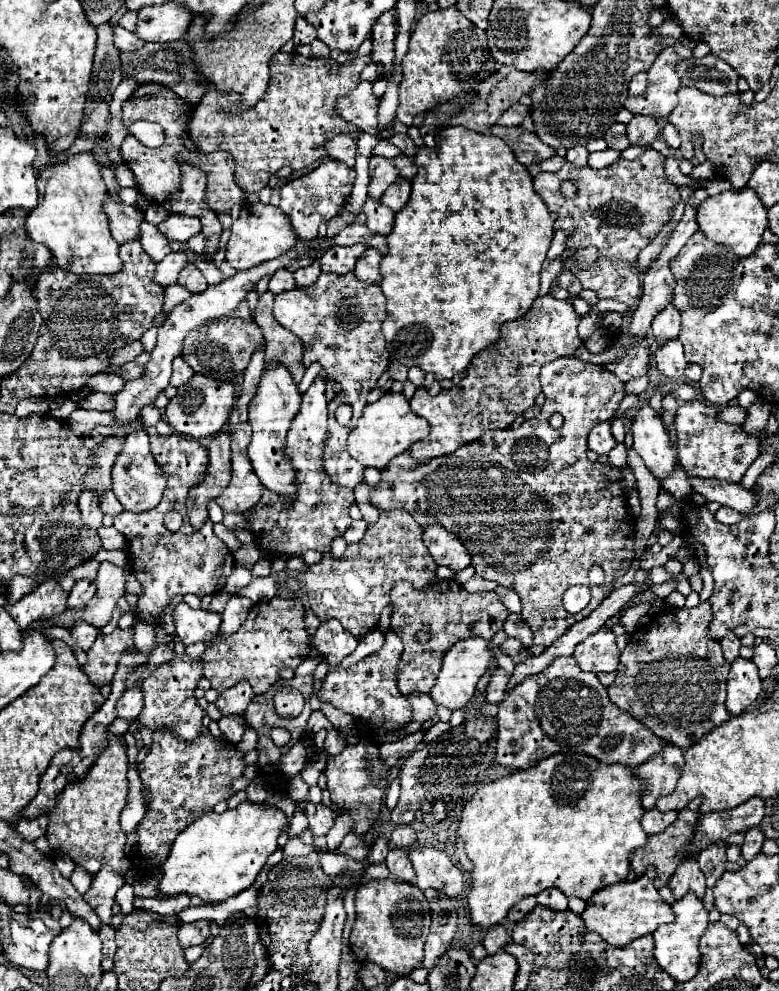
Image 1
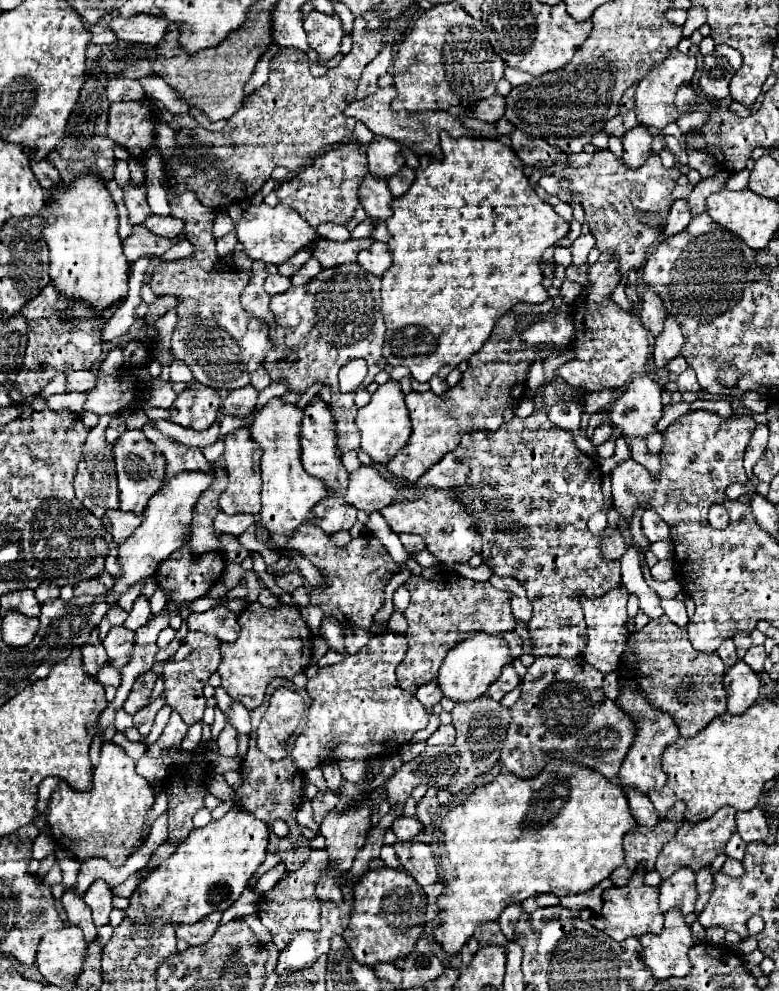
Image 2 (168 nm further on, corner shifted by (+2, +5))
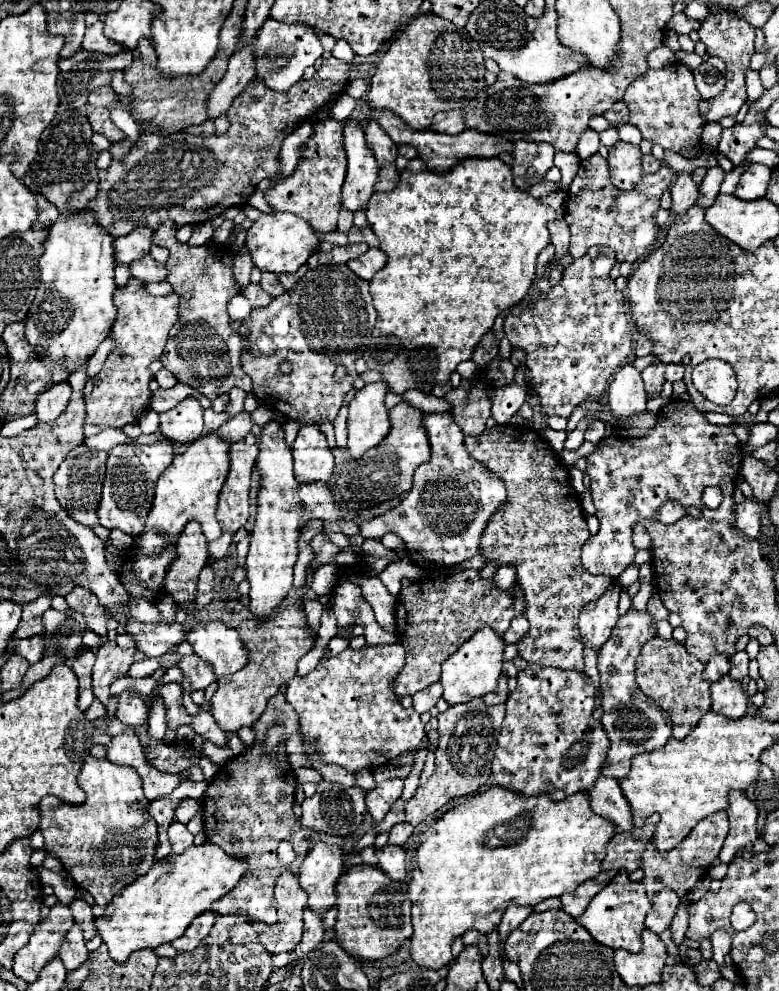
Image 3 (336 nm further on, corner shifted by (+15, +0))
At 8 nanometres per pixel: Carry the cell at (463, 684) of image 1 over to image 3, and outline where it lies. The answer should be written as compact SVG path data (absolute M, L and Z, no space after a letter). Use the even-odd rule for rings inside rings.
M480 628L468 642L464 642L444 664L442 664L442 686L444 700L448 704L470 702L472 698L484 696L496 688L496 682L502 674L506 642L492 628Z

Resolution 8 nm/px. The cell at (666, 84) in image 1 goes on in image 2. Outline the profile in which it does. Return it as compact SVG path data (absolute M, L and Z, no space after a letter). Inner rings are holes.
M683 53L669 55L661 63L657 63L653 69L649 69L649 73L639 83L637 93L635 93L635 113L637 113L639 123L655 127L655 129L665 129L669 123L677 121L679 113L673 107L675 91L679 85L689 83L693 79L693 73L695 73L695 57L683 55Z

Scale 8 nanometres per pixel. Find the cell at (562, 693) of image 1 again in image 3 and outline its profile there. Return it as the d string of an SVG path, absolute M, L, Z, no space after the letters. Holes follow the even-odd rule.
M530 664L520 670L518 686L506 700L506 718L492 760L494 782L522 796L548 794L560 802L574 792L588 792L600 776L608 736L592 718L594 684L582 672Z

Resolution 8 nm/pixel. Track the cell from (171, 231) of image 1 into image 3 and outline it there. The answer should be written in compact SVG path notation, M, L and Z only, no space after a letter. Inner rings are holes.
M146 226L136 228L132 234L124 236L124 238L116 238L114 240L114 258L118 264L130 264L138 258L144 258L152 246L152 230L148 230Z

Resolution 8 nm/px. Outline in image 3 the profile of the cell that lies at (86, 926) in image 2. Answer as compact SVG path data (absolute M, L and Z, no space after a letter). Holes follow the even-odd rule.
M72 926L72 930L66 934L66 942L60 946L58 950L58 956L60 960L64 962L66 970L72 972L76 968L80 968L86 958L88 958L88 950L86 950L86 942L82 938L82 932L80 932L80 926Z

